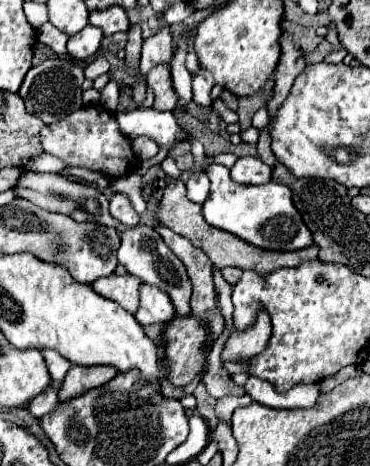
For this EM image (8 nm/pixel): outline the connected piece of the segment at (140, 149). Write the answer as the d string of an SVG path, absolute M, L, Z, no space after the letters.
M136 137L136 139L132 141L132 145L134 145L134 153L136 153L142 161L152 159L152 157L156 157L156 155L160 153L160 145L158 145L156 141L152 141L150 137Z

